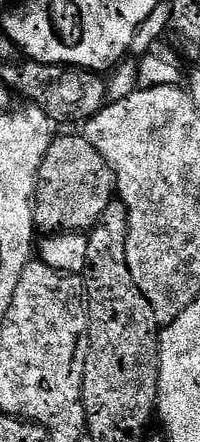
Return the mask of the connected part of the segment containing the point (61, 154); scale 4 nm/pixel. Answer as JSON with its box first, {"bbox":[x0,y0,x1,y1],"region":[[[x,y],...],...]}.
{"bbox":[34,135,113,233],"region":[[[82,135],[51,139],[39,167],[34,198],[35,224],[43,233],[92,230],[113,199],[113,183],[98,150]]]}

